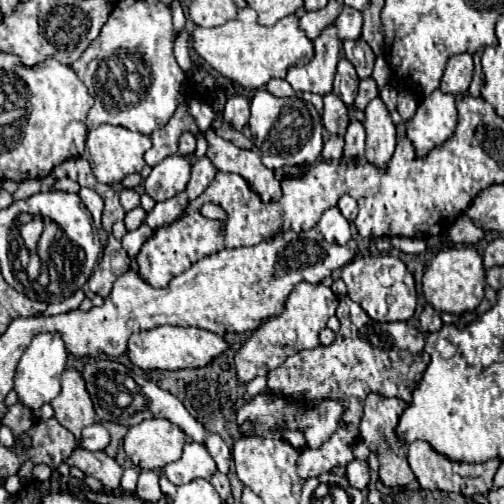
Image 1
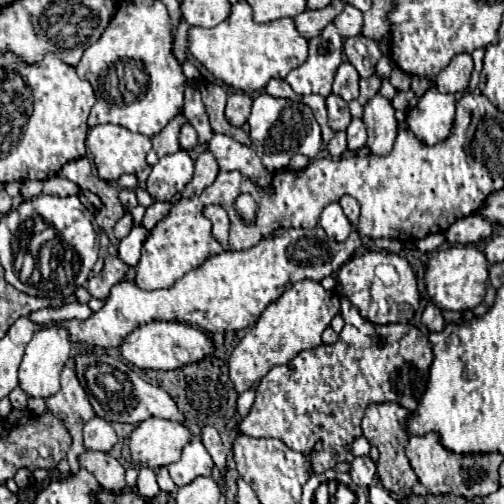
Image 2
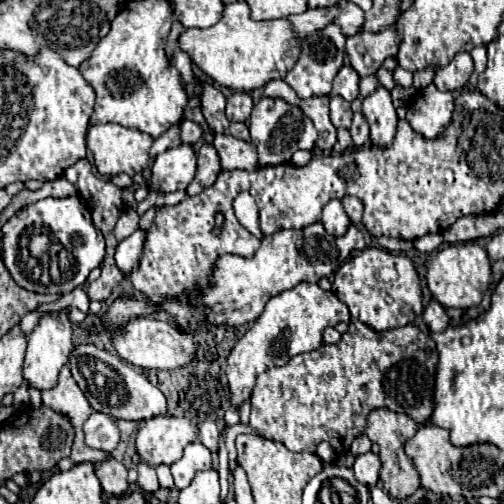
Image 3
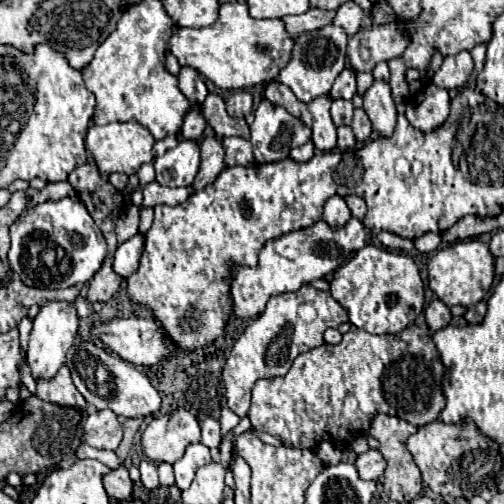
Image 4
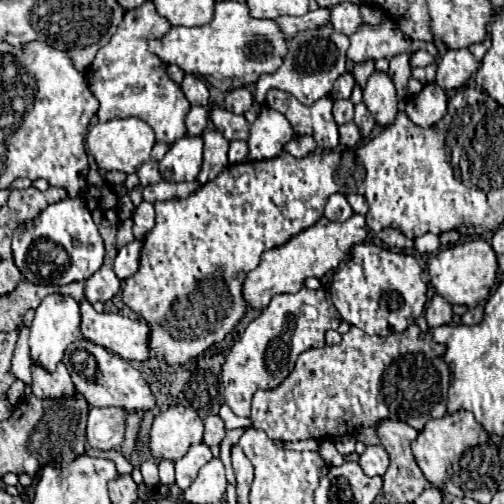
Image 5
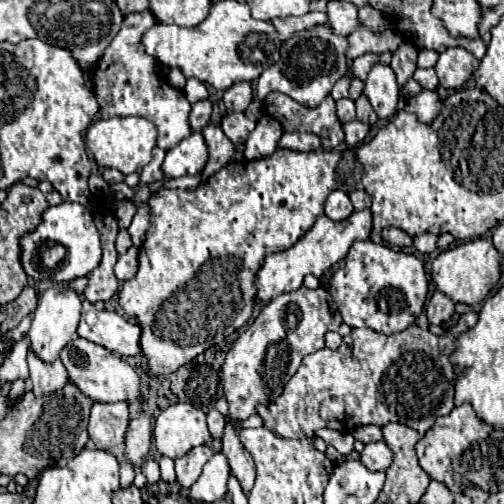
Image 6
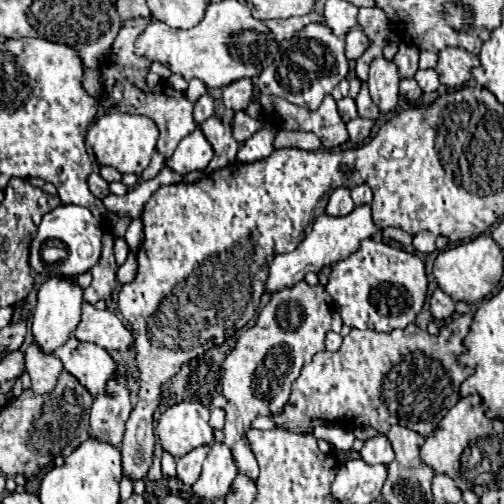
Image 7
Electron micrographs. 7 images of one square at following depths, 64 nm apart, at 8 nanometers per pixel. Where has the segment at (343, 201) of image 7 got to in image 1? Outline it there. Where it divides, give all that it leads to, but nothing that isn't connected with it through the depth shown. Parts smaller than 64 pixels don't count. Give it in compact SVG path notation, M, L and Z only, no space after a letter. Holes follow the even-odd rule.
M328 208L320 222L318 228L322 232L322 236L330 242L330 244L346 244L352 238L352 230L350 230L350 222L340 214L338 208Z

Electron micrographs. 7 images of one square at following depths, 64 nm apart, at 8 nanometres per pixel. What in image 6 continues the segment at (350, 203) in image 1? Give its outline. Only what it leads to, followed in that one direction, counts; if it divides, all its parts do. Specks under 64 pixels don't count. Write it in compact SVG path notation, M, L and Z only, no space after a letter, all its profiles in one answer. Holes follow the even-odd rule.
M356 190L350 194L350 200L354 204L354 210L366 210L370 208L370 196L364 190Z

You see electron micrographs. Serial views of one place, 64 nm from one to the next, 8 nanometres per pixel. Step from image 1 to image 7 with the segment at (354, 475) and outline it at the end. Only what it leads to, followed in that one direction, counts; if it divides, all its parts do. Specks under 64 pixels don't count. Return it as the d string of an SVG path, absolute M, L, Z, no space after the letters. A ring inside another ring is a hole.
M384 434L366 440L360 454L366 464L390 464L394 460L392 446L388 444L388 438Z

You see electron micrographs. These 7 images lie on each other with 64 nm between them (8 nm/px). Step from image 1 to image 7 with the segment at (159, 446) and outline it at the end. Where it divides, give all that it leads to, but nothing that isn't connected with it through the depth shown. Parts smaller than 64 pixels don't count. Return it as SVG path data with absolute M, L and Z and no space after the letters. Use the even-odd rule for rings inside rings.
M180 402L162 412L156 436L160 446L174 458L192 448L214 444L214 430L208 424L210 410L200 402Z

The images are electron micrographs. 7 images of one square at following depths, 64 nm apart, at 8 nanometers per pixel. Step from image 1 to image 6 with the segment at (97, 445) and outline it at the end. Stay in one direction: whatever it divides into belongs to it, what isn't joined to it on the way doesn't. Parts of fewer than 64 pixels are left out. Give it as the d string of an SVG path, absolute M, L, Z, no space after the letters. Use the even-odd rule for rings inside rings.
M94 404L88 422L90 442L100 450L120 446L124 442L128 422L128 404Z

